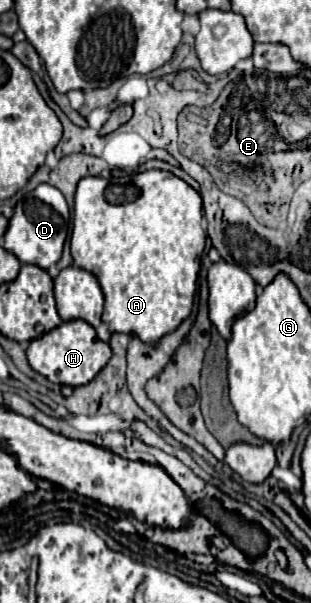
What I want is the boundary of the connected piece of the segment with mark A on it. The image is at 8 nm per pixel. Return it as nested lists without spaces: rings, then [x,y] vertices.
[[[149,170],[129,176],[129,180],[115,182],[101,176],[87,176],[79,182],[73,206],[71,256],[75,266],[91,272],[105,294],[103,322],[109,332],[133,334],[141,342],[151,344],[165,334],[179,328],[191,314],[197,290],[197,274],[201,254],[205,250],[203,202],[201,196],[181,178],[163,170]]]

